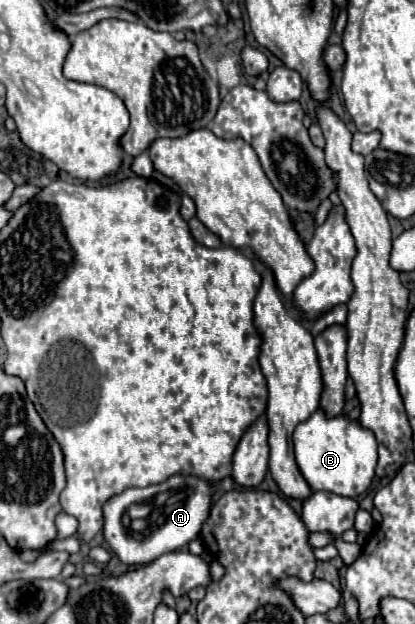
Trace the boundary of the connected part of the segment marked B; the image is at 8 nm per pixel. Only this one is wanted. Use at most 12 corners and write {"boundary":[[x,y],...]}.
{"boundary":[[319,408],[295,428],[311,490],[357,498],[377,440],[359,420]]}

